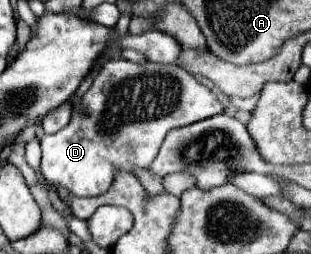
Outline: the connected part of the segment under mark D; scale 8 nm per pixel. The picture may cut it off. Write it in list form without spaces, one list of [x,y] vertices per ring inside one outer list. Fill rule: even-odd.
[[[111,57],[81,97],[81,109],[71,113],[69,125],[53,135],[43,135],[41,173],[53,187],[63,185],[77,197],[103,195],[117,169],[147,167],[171,129],[219,113],[223,113],[223,103],[217,95],[183,67]]]

